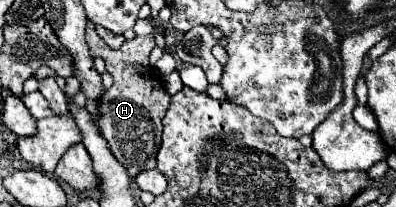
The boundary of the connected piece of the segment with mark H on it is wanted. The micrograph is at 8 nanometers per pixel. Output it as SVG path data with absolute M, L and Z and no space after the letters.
M94 23L86 25L86 43L92 57L106 61L106 71L112 75L114 85L100 97L100 131L106 137L114 157L136 177L144 169L156 167L156 155L162 141L162 117L170 105L170 95L162 81L154 81L154 69L148 65L148 55L156 47L154 37L134 37L124 41L120 49L110 49L94 31Z

